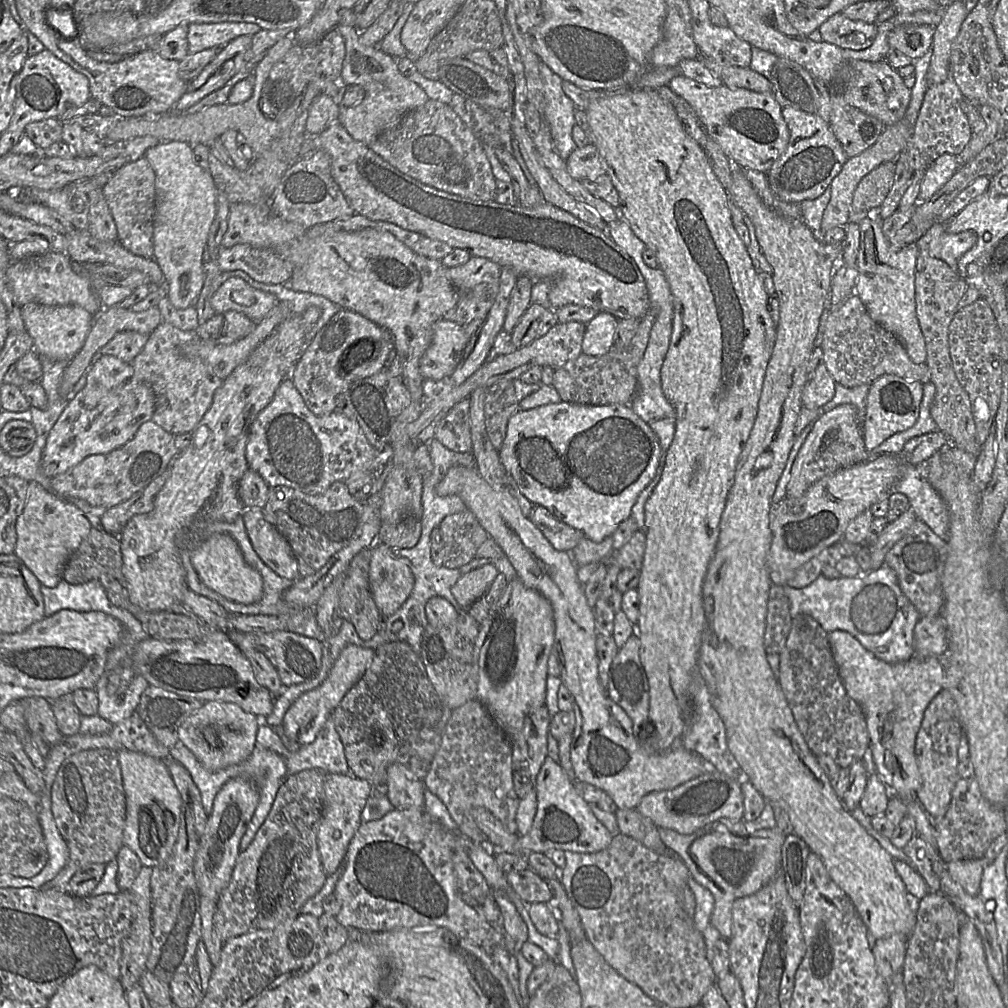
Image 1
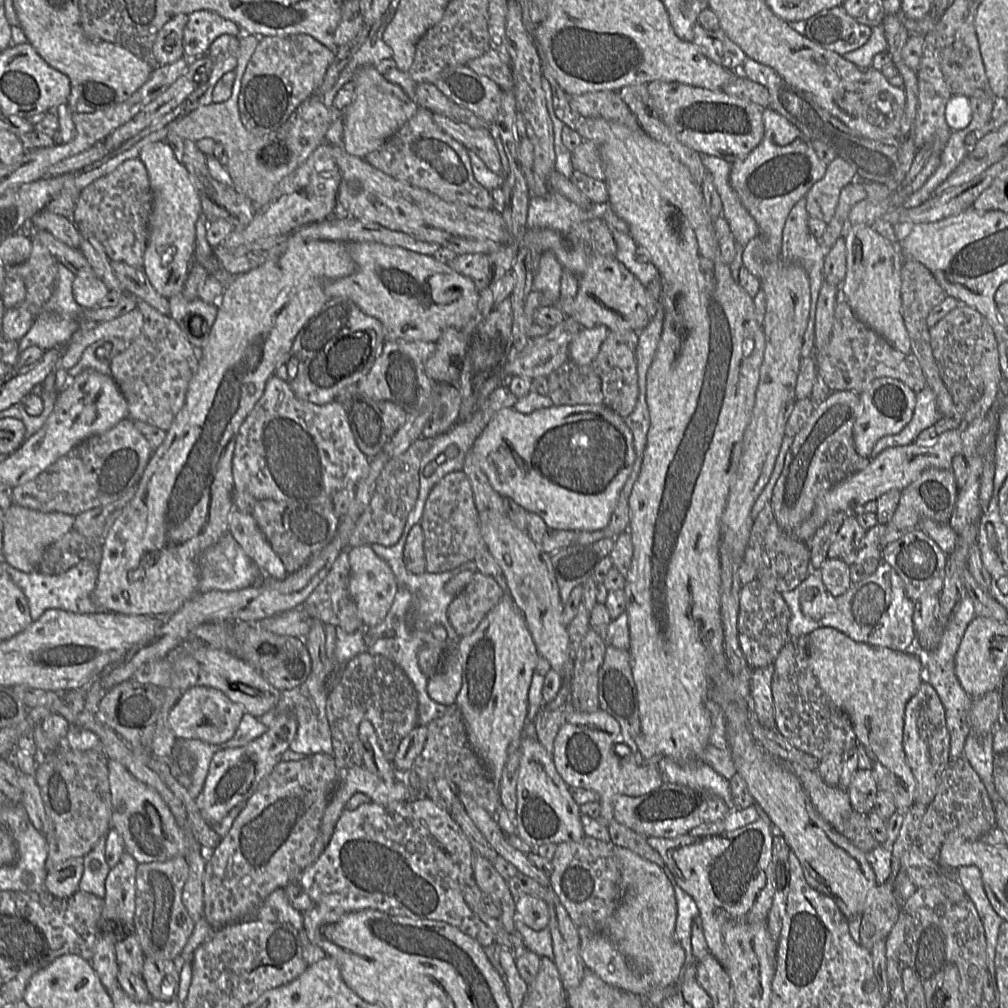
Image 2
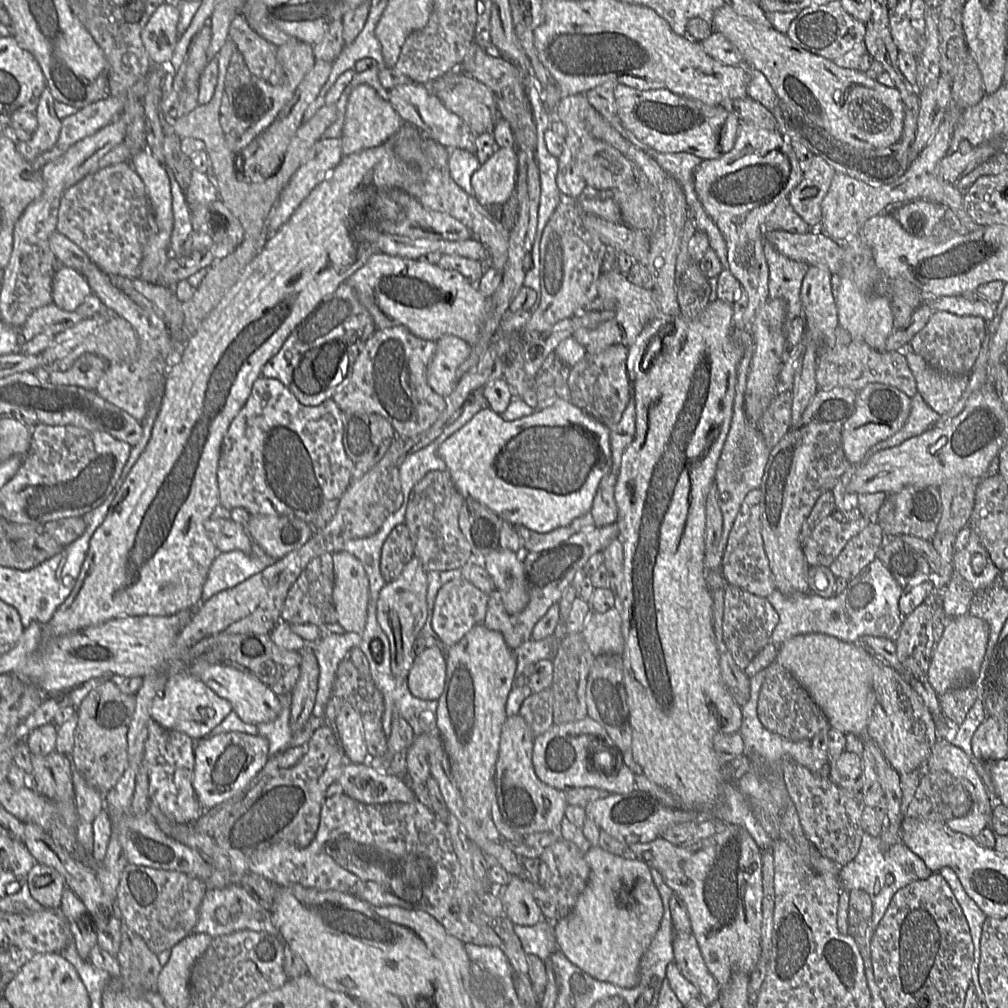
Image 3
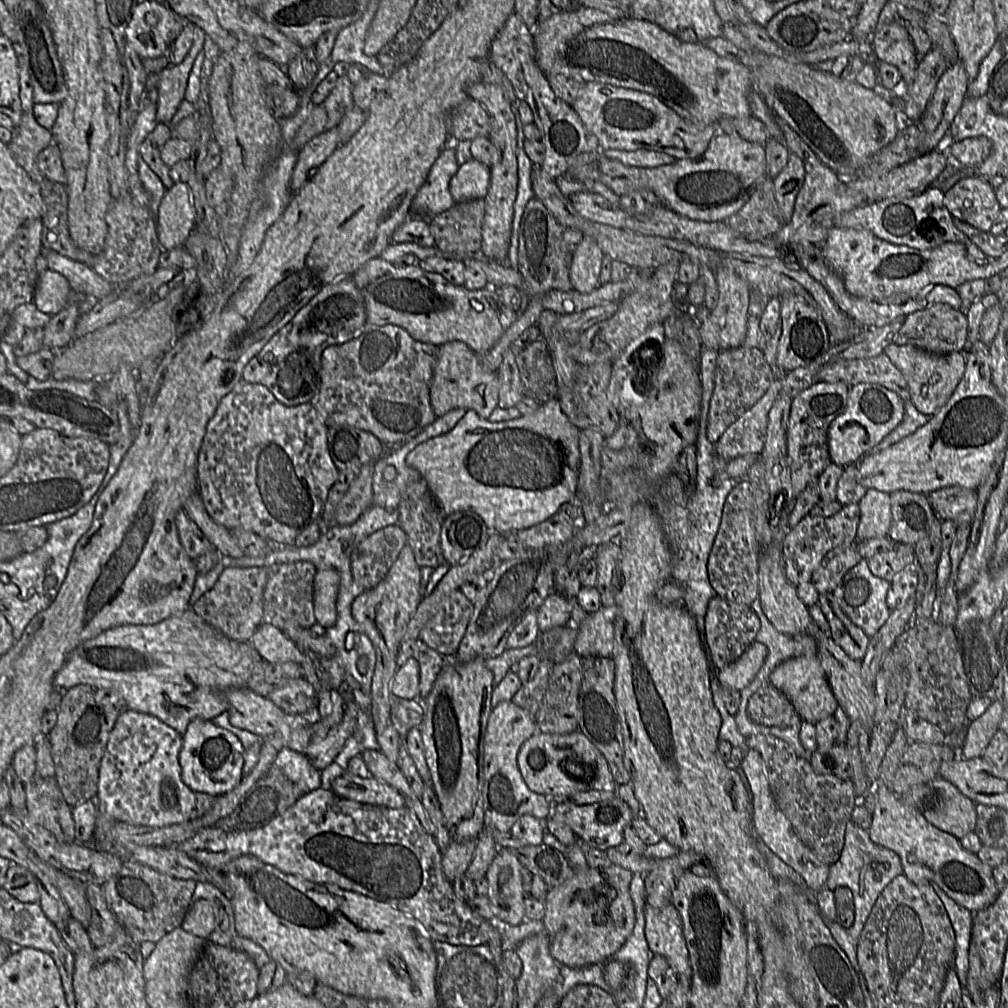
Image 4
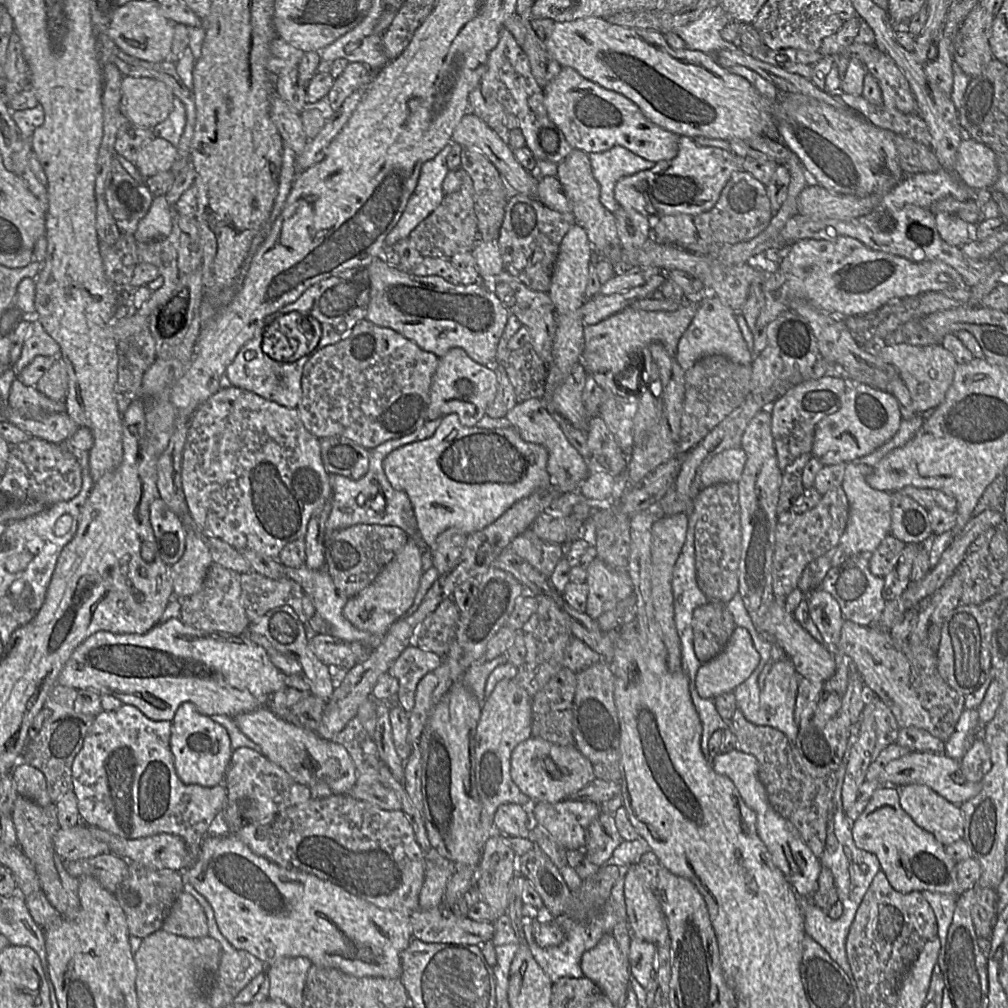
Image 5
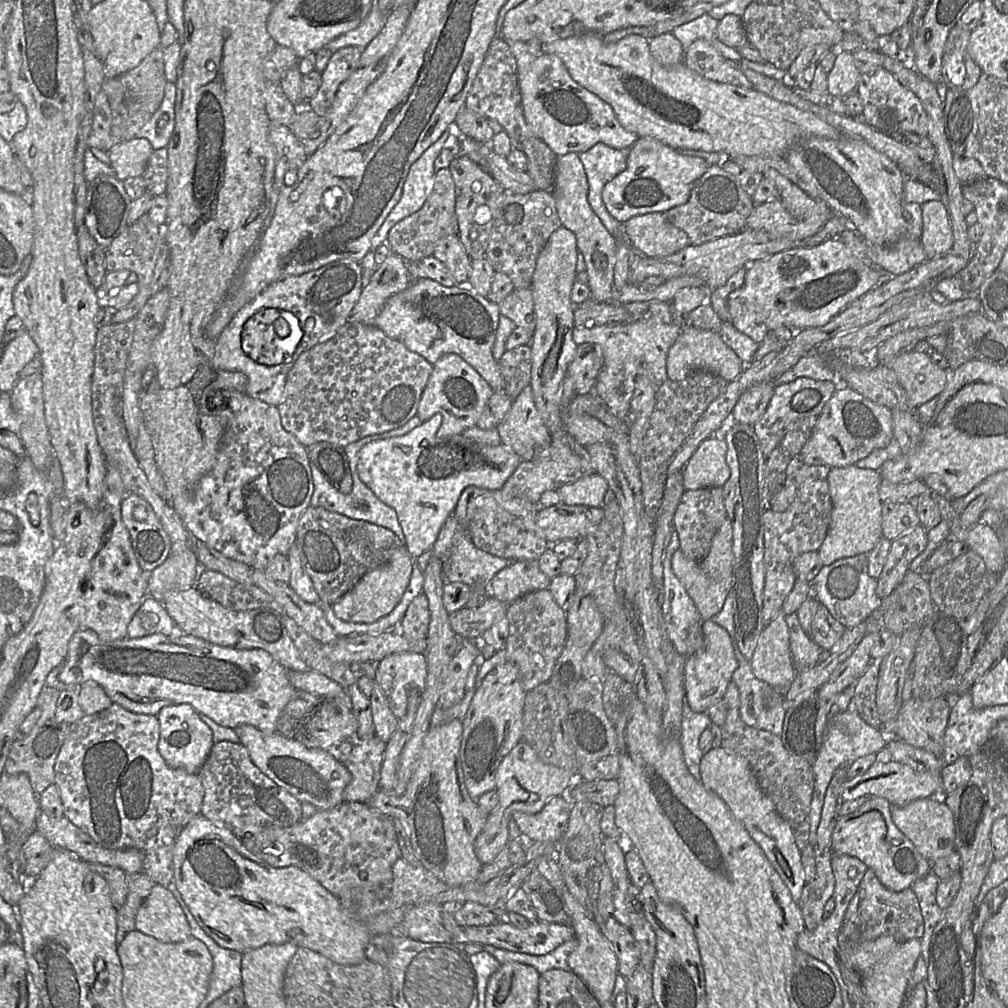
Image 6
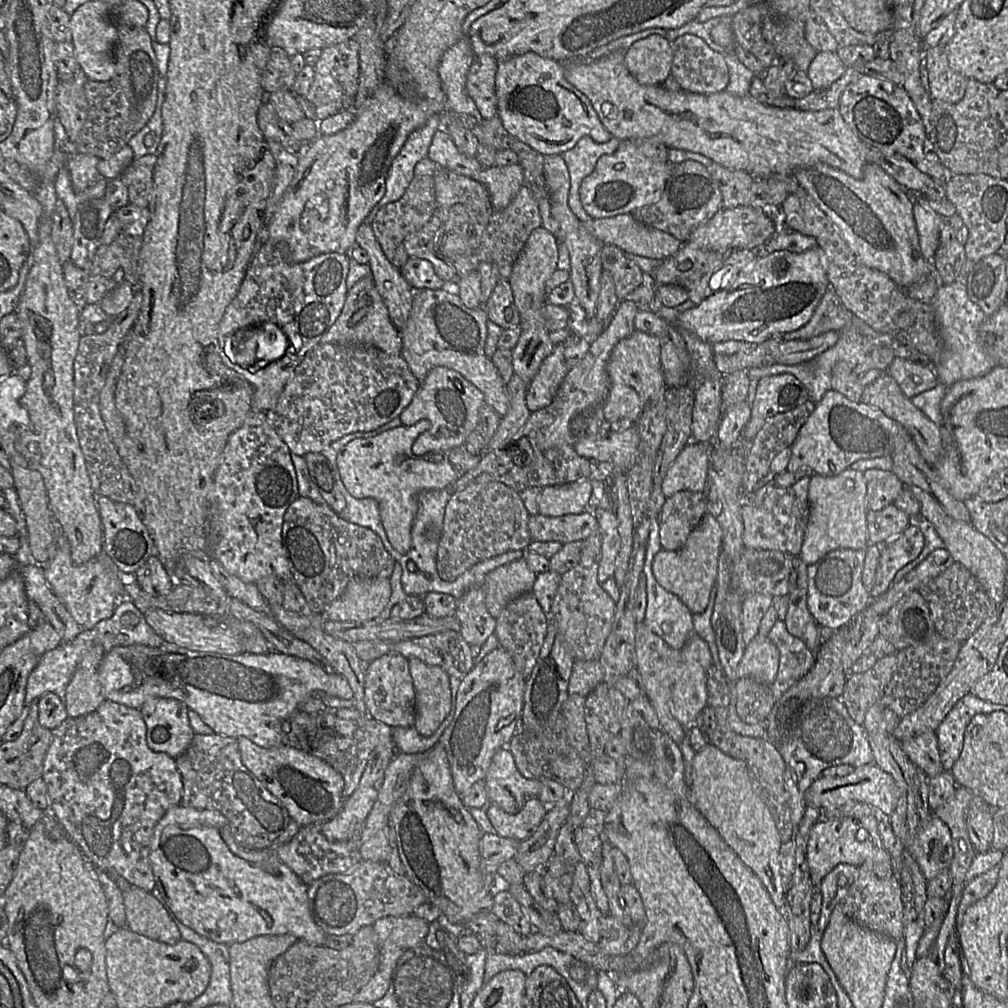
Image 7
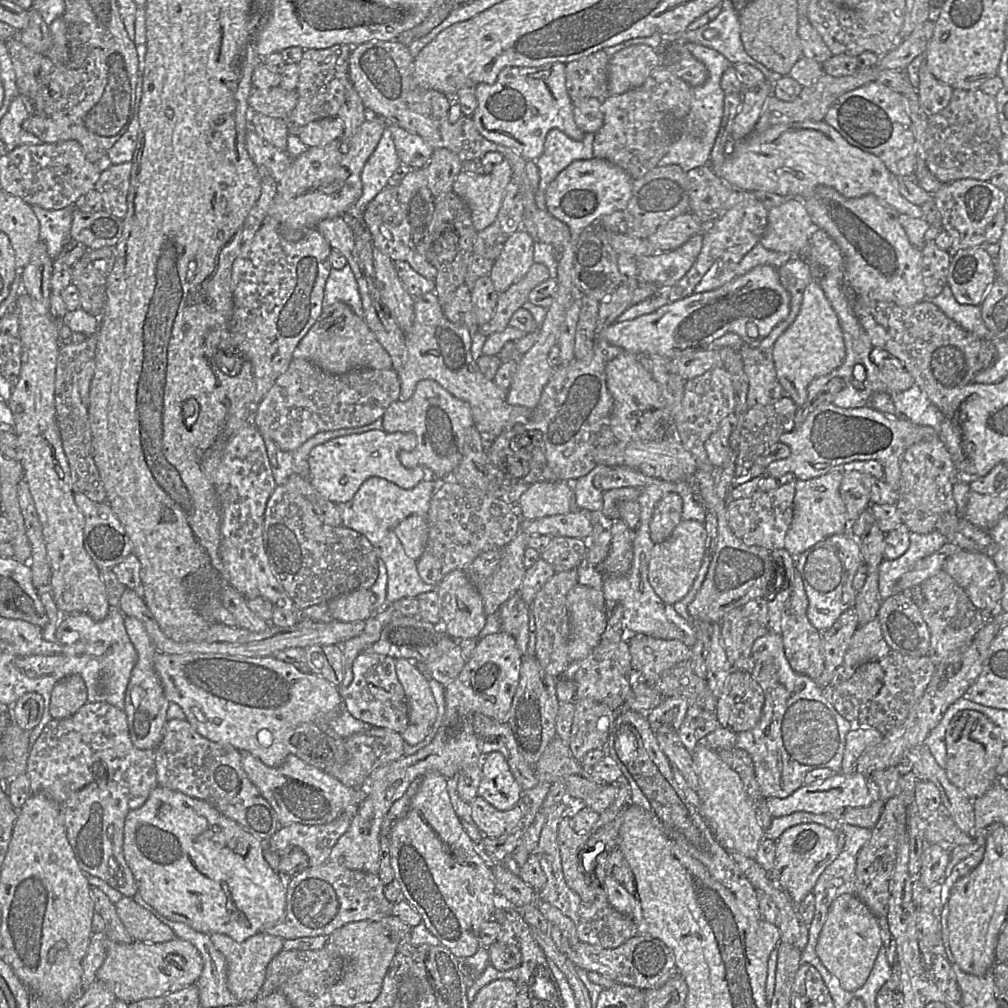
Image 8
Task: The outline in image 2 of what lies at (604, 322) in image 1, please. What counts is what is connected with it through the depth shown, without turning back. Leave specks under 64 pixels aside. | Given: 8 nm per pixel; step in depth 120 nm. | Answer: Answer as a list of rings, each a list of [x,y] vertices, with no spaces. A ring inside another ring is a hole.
[[[605,326],[583,328],[569,345],[569,361],[579,366],[591,363],[609,333]]]

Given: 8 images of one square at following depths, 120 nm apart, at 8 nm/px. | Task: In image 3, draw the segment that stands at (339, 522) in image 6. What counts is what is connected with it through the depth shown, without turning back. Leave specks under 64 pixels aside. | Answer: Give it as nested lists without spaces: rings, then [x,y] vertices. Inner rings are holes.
[[[397,525],[382,545],[380,572],[384,580],[390,582],[397,578],[414,555],[414,546],[407,525]]]

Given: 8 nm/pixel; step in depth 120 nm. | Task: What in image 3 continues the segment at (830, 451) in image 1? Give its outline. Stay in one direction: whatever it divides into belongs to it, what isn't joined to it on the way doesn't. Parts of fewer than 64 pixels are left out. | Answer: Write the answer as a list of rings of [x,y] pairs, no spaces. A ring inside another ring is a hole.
[[[846,387],[830,390],[819,389],[789,432],[770,449],[762,483],[761,533],[764,549],[773,574],[776,591],[783,595],[807,593],[808,573],[811,568],[802,549],[801,530],[803,523],[811,513],[818,498],[825,492],[831,492],[838,480],[847,472],[857,468],[845,457],[842,447],[842,428],[853,414],[857,391]]]

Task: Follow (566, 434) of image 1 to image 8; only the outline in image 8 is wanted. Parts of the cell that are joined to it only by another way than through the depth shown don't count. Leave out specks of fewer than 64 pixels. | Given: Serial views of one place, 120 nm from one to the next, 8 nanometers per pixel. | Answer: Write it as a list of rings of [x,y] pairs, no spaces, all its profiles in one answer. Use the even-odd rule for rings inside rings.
[[[384,430],[333,438],[310,451],[308,479],[323,497],[336,504],[351,500],[362,483],[372,477],[383,478],[401,488],[413,488],[424,480],[432,480],[427,468],[406,468],[400,462],[400,453],[414,449],[416,444],[416,436],[411,432],[388,433]]]

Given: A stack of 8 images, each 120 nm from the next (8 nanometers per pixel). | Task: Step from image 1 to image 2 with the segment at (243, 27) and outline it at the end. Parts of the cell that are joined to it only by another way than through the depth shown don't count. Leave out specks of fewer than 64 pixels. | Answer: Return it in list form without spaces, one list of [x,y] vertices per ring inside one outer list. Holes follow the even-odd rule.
[[[195,11],[188,15],[184,28],[184,57],[196,59],[204,56],[211,44],[221,35],[241,35],[242,29],[235,22],[216,12]]]

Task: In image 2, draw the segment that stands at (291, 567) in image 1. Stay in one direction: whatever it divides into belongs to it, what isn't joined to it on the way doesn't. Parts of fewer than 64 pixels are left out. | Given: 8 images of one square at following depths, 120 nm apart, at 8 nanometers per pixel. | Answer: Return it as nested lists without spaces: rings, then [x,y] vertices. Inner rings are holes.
[[[233,509],[229,514],[228,522],[228,532],[268,578],[284,580],[289,575],[282,560],[273,551],[252,514],[244,514]]]

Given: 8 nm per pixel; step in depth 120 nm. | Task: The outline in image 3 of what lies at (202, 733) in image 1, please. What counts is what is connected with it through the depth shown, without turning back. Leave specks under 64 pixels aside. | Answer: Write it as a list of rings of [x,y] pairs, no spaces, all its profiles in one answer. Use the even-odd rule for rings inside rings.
[[[188,666],[168,678],[163,695],[156,696],[149,709],[152,719],[161,726],[185,733],[193,740],[209,736],[231,711],[233,708],[230,702],[190,674]]]

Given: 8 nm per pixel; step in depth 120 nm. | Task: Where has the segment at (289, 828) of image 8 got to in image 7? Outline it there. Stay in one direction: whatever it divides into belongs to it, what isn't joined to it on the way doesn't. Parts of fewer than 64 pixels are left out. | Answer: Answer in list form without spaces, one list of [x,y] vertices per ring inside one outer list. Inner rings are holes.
[[[375,749],[371,753],[355,792],[344,799],[341,810],[334,818],[321,823],[321,832],[327,839],[346,841],[359,832],[377,799],[393,756],[392,749]]]

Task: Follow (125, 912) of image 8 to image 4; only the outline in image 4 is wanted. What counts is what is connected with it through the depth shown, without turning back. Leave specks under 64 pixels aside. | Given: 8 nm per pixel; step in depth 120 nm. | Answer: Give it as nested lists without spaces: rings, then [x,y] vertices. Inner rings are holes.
[[[205,899],[194,900],[181,928],[195,936],[209,938],[217,926],[218,906]]]

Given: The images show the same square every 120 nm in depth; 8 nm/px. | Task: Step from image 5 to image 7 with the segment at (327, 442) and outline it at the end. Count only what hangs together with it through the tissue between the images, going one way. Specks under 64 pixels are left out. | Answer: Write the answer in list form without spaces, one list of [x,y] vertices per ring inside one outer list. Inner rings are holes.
[[[329,447],[325,452],[304,455],[303,474],[311,487],[324,498],[326,505],[339,514],[345,508],[345,488],[336,462],[336,452]]]

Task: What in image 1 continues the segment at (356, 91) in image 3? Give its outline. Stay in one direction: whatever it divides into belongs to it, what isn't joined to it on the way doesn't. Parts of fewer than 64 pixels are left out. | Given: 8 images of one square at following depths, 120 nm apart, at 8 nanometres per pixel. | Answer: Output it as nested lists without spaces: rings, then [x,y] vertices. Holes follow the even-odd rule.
[[[339,24],[335,29],[343,36],[346,47],[339,81],[345,85],[362,86],[365,90],[360,103],[342,110],[339,122],[354,140],[370,146],[378,135],[397,126],[404,115],[424,105],[428,97],[418,84],[398,70],[394,57],[377,45],[363,45],[360,42],[361,31],[344,24]]]

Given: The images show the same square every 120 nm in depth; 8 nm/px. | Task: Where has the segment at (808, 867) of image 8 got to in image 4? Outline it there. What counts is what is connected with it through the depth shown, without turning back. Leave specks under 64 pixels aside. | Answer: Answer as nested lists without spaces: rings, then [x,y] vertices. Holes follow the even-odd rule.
[[[877,783],[876,795],[872,824],[867,832],[874,843],[898,854],[903,875],[914,883],[936,884],[948,897],[972,912],[994,903],[999,890],[992,867],[984,864],[975,853],[964,849],[960,839],[927,821],[921,809],[907,805],[883,784]]]

